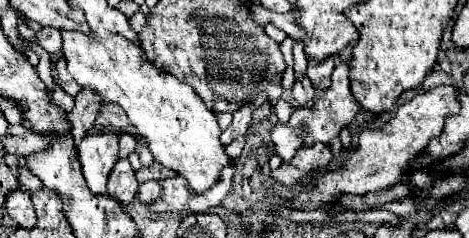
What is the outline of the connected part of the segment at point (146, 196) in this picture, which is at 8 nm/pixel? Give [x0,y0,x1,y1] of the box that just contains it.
[137,181,161,203]

